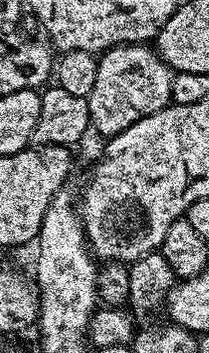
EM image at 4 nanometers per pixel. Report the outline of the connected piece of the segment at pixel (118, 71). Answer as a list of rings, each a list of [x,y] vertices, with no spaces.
[[[123,44],[103,53],[98,59],[98,75],[94,90],[88,95],[91,131],[101,132],[104,138],[117,136],[126,126],[134,126],[150,114],[172,103],[173,71],[148,44]]]

